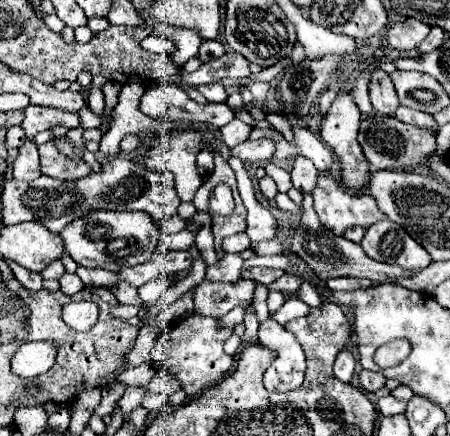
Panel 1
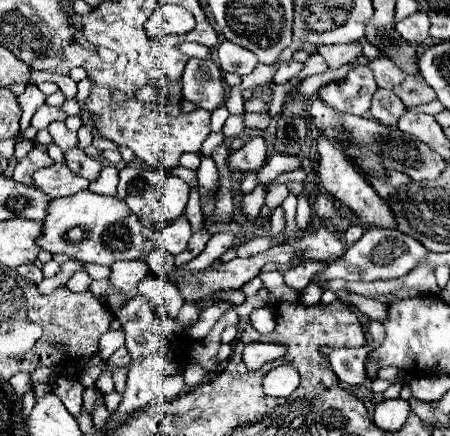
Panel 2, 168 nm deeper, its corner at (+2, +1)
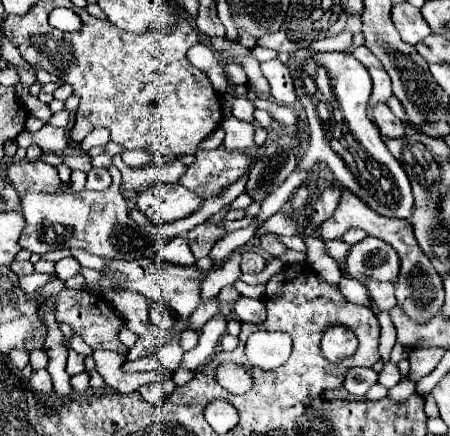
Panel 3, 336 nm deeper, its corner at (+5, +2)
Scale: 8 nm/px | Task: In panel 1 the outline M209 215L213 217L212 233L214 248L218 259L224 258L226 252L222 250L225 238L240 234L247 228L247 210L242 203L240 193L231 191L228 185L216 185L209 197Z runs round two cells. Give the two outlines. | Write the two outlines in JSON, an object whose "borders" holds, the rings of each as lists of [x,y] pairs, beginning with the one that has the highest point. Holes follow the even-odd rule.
{"borders":[[[[216,185],[209,197],[209,215],[230,215],[234,207],[233,193],[228,185]]],[[[233,193],[233,212],[230,215],[215,215],[212,220],[212,233],[214,235],[214,248],[218,259],[224,258],[226,252],[222,250],[225,238],[240,234],[247,228],[247,210],[242,203],[240,193]]]]}

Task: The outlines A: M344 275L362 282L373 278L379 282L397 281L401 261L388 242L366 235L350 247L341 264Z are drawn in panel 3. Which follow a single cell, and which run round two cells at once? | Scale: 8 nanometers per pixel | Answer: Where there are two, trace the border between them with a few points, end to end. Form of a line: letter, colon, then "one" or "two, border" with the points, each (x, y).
A: one

